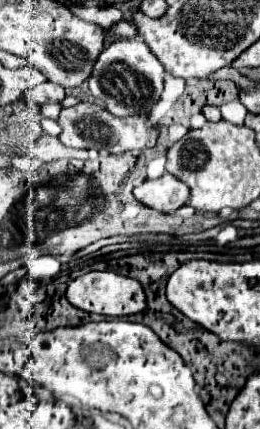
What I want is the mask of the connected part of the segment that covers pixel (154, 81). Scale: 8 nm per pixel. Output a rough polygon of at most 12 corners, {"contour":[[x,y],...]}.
{"contour":[[117,38],[95,60],[91,94],[115,116],[147,114],[163,64],[143,38]]}

